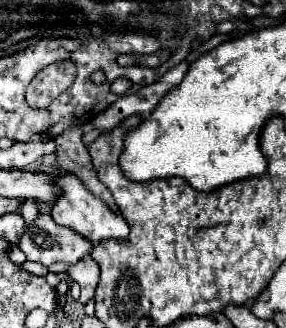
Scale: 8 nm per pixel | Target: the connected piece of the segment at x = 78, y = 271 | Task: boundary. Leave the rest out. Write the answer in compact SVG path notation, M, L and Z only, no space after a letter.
M85 255L77 265L54 263L48 267L48 271L55 274L67 273L73 281L77 281L81 285L79 301L83 305L87 305L87 301L93 299L93 293L99 285L99 265L91 259L91 255Z

